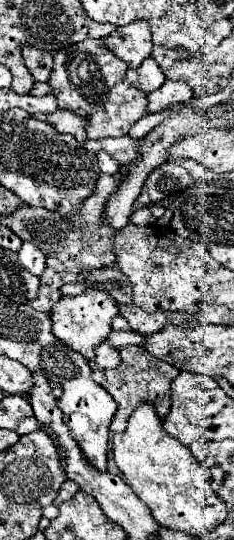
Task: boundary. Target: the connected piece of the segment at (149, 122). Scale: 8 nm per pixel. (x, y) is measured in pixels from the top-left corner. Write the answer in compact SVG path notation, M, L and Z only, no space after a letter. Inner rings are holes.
M161 111L161 113L155 113L155 115L145 115L139 123L135 123L135 127L131 127L131 131L127 133L131 139L141 139L145 137L151 129L153 129L153 123L159 123L163 121L167 115L167 111Z

